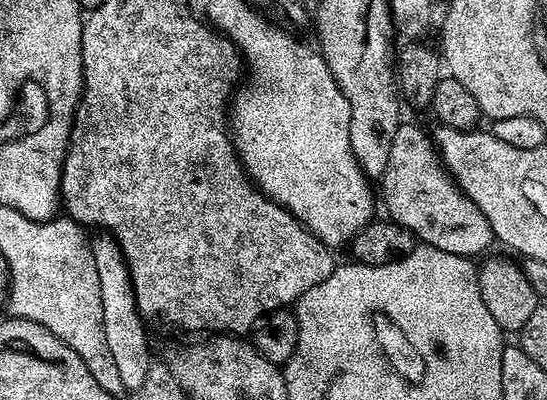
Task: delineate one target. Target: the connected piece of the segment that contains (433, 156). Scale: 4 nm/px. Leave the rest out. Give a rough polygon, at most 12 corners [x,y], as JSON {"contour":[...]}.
{"contour":[[400,124],[385,167],[386,216],[422,244],[472,259],[495,232]]}

